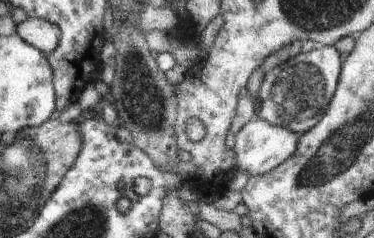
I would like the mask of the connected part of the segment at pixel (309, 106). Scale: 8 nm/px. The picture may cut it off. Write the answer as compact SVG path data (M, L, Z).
M317 46L309 52L300 52L268 71L258 93L258 118L290 129L299 137L322 119L334 95L341 72L342 57L334 46Z

